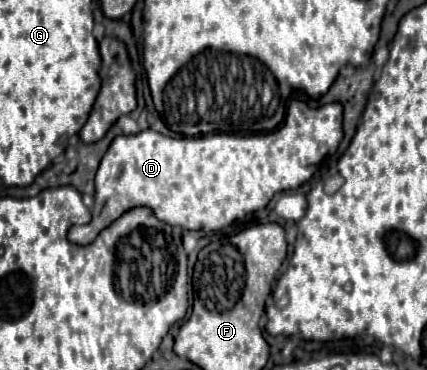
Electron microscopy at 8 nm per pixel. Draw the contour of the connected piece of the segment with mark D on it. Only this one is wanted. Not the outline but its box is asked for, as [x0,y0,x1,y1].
[67,100,343,246]

